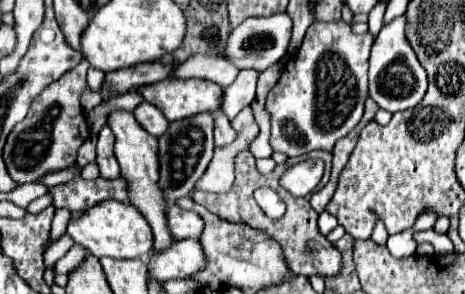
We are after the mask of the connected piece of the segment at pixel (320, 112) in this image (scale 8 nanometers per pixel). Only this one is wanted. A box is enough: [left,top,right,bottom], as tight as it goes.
[267,19,373,157]

